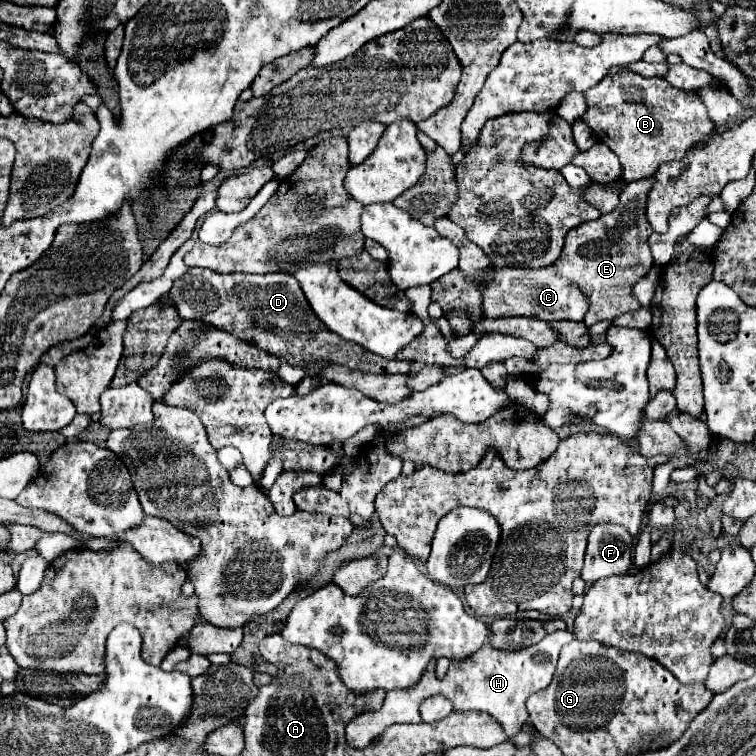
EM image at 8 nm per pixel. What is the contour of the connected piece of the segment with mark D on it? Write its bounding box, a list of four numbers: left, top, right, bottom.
[169,267,409,375]

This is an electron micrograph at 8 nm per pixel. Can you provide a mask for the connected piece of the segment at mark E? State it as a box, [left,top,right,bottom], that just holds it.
[555,177,653,327]

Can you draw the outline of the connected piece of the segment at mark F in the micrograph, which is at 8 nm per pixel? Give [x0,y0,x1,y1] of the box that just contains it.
[581,523,631,583]

